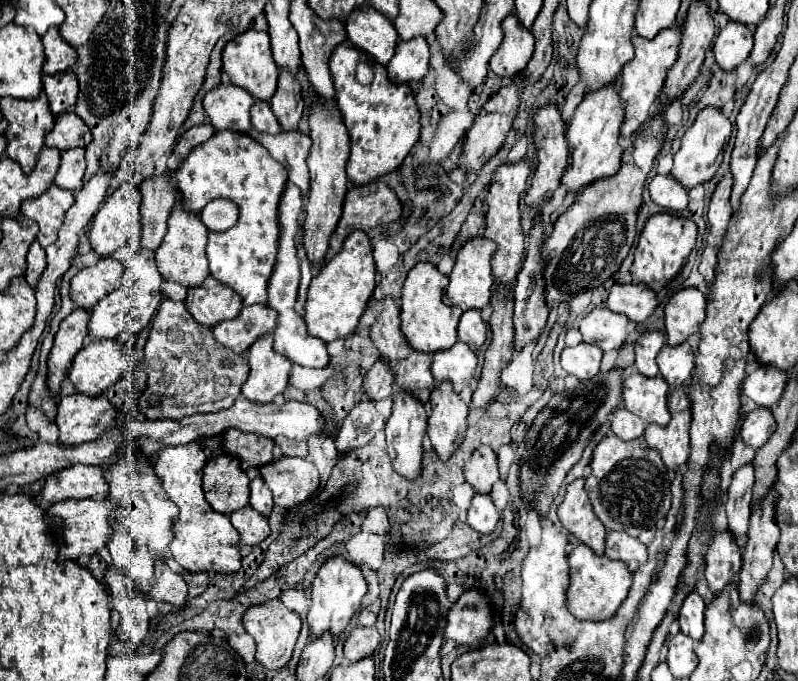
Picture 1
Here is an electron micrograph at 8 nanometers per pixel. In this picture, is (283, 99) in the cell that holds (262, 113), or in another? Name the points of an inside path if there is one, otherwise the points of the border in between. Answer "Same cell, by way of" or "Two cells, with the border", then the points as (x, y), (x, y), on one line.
Two cells, with the border (269, 101), (270, 106), (272, 107), (272, 112), (276, 114), (279, 123), (282, 125), (282, 130)

